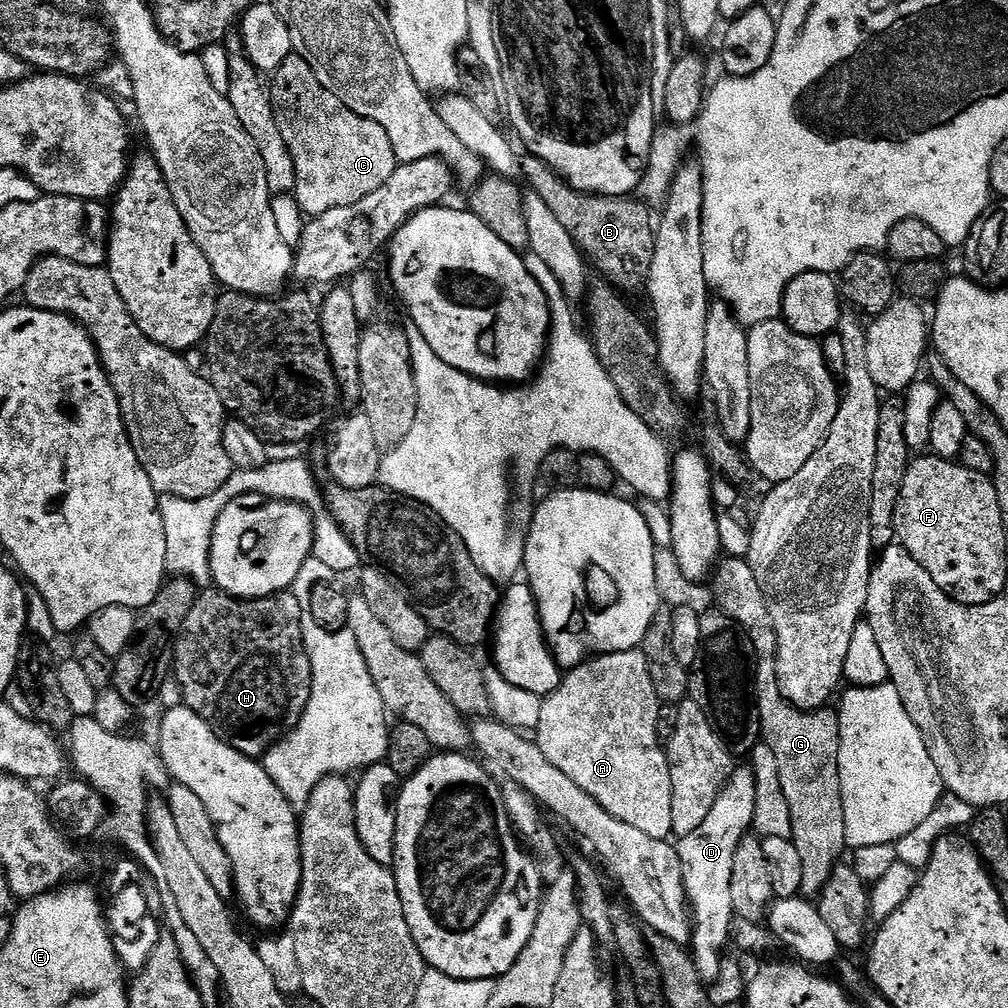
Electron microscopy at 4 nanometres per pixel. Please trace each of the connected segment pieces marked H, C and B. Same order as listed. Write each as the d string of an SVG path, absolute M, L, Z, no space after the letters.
M211 590L212 592L201 591L197 595L194 606L190 614L186 614L186 622L182 626L179 638L176 639L176 654L174 657L174 677L181 686L183 696L183 707L194 710L222 742L226 742L234 750L253 758L267 757L268 753L279 740L284 739L293 728L298 726L306 706L310 702L312 693L312 663L308 657L308 646L302 634L302 618L304 617L304 608L301 604L301 597L295 596L295 591L285 590L276 592L273 596L263 596L257 600L238 600L235 596L228 596L225 592Z
M292 53L282 62L278 71L273 73L269 96L278 130L294 162L296 203L307 217L321 216L326 214L326 210L335 210L337 206L350 206L350 202L358 202L366 198L366 194L378 190L378 186L384 185L386 178L394 174L398 161L386 130L382 130L378 122L362 118L338 102L338 98L334 98L334 94L330 94L330 90L318 82L309 63L301 56Z
M528 154L522 160L522 180L525 180L529 185L527 186L531 191L538 194L538 198L542 198L542 202L546 202L546 206L550 206L550 211L554 213L554 218L558 218L558 222L562 222L562 226L566 226L566 230L570 234L570 238L574 238L574 242L580 247L584 255L585 261L593 269L597 268L599 275L607 280L613 288L623 290L625 293L636 292L645 287L648 282L648 275L650 274L650 262L654 262L654 246L656 245L656 228L654 227L654 216L651 216L649 205L643 199L633 198L632 196L591 196L588 192L579 192L576 188L571 188L562 177L556 175L556 171L552 169L546 162L542 162L542 158Z

